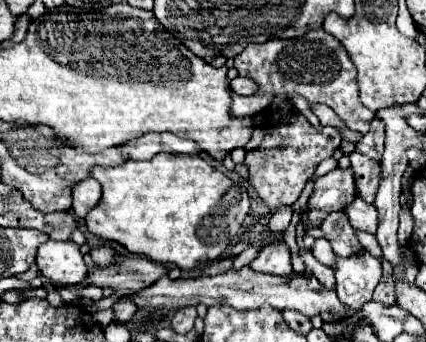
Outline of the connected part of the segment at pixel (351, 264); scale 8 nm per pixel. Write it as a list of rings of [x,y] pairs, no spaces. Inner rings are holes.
[[[371,252],[355,254],[351,258],[335,256],[335,278],[339,300],[355,312],[371,300],[381,278],[381,260]]]

